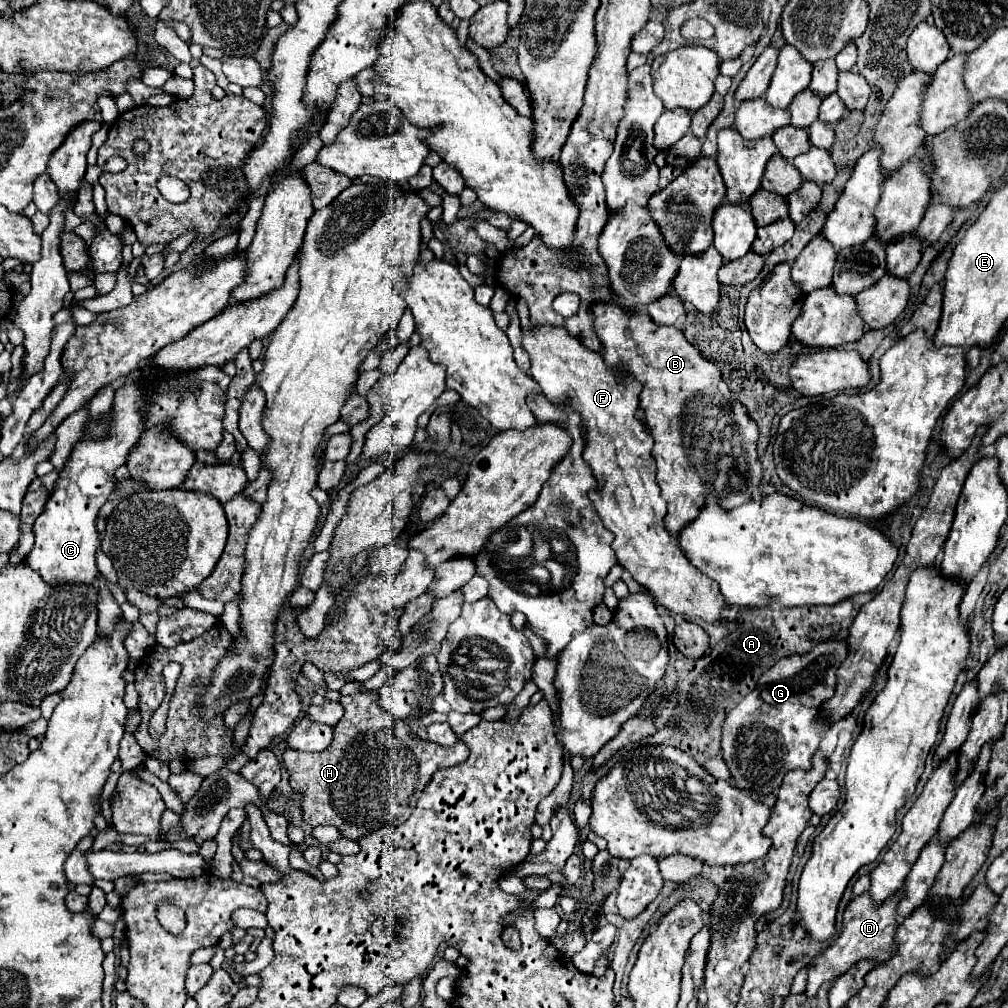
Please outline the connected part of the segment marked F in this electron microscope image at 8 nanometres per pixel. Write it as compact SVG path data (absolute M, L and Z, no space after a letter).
M532 327L532 335L524 333L524 349L532 361L530 375L550 395L550 401L558 403L568 395L568 403L578 409L588 427L588 441L582 455L598 481L598 491L590 493L590 499L604 527L616 535L612 547L618 563L670 611L694 615L704 621L720 619L720 609L726 603L718 583L686 559L676 537L664 525L666 501L660 497L654 477L656 463L650 455L652 435L636 417L640 383L624 371L606 365L600 353L582 347L578 339L560 327Z

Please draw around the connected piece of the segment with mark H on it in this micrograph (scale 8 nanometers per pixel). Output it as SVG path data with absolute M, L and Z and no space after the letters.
M378 691L346 695L340 697L340 703L344 705L344 717L324 751L302 753L288 747L282 757L290 771L290 787L302 793L302 817L312 827L332 825L344 837L358 841L384 825L400 825L412 815L430 777L470 755L460 739L454 747L408 739L406 721L378 707Z

